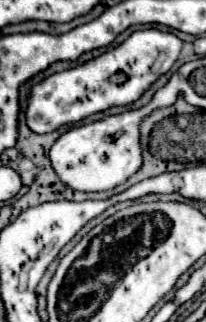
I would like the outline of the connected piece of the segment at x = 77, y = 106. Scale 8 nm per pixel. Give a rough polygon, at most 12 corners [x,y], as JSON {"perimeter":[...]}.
{"perimeter":[[140,30],[32,88],[26,124],[48,134],[134,104],[183,41]]}

